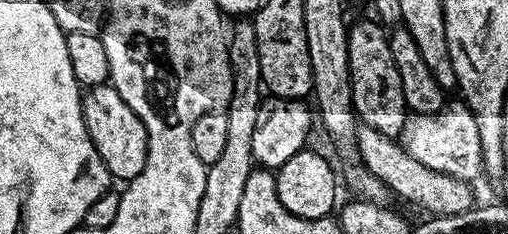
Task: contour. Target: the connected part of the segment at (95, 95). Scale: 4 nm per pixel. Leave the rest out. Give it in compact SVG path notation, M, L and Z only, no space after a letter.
M111 84L91 87L83 95L82 101L88 135L98 156L102 156L109 175L113 179L137 178L146 164L148 155L148 133L140 117L130 108L130 104L126 104L126 100L122 100L122 96L118 96Z

